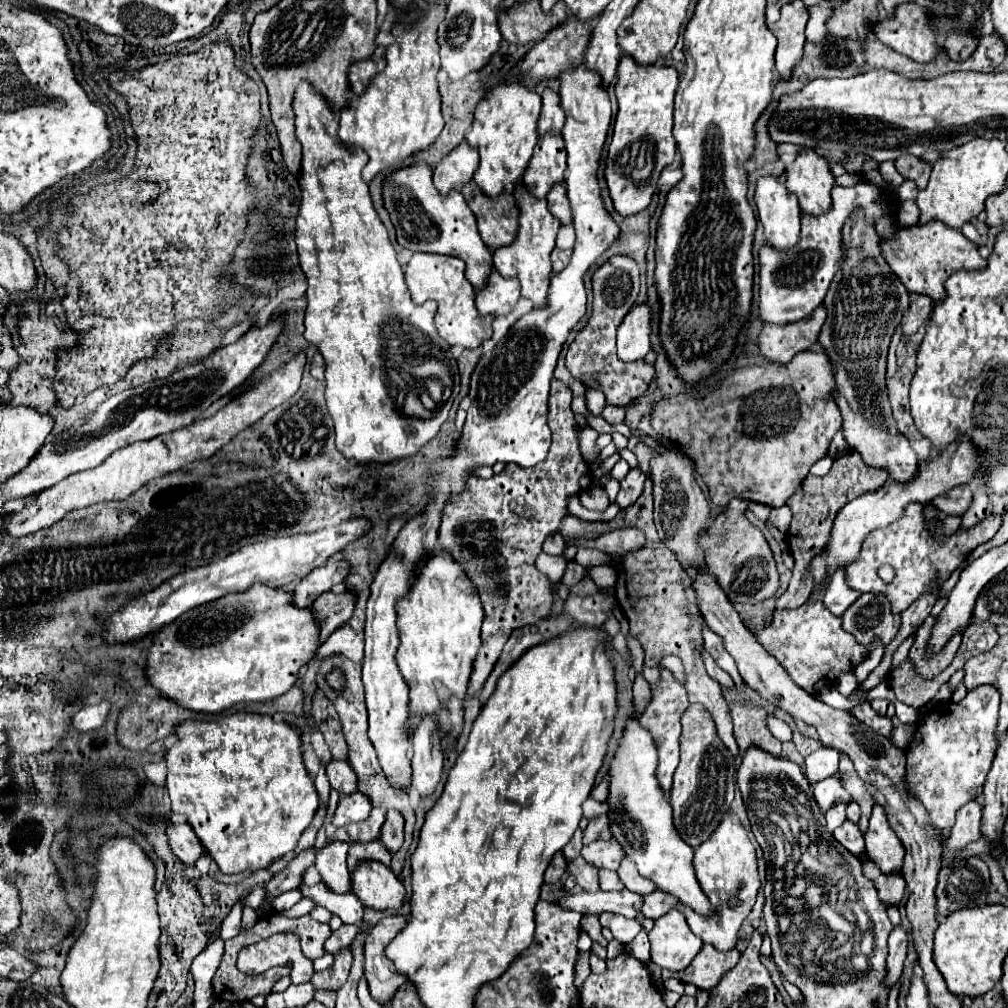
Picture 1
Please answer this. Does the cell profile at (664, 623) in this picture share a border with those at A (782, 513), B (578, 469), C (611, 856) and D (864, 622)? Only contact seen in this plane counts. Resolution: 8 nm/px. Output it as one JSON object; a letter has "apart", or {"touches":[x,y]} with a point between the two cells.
{"A":"apart","B":{"touches":[561,521]},"C":"apart","D":"apart"}

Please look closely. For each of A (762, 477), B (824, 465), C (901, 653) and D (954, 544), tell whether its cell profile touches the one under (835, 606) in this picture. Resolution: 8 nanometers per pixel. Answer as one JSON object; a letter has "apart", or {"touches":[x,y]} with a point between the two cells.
{"A":"apart","B":"apart","C":"apart","D":{"touches":[847,583]}}

